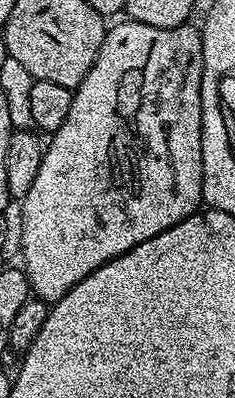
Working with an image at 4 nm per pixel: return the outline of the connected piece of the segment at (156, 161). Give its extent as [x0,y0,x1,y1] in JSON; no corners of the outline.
[20,19,204,306]

